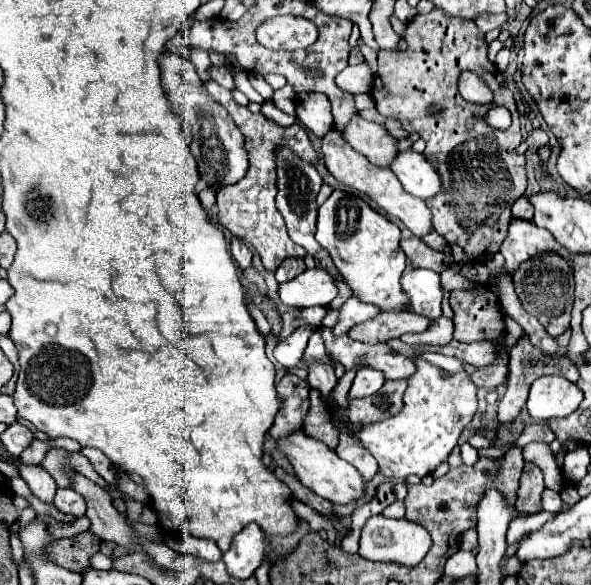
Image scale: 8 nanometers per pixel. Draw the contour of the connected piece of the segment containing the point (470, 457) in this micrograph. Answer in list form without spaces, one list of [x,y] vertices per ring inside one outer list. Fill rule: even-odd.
[[[462,444],[460,446],[460,452],[462,452],[462,460],[464,460],[464,464],[468,464],[468,466],[474,466],[476,462],[478,462],[478,450],[476,448],[472,448],[470,444]]]

